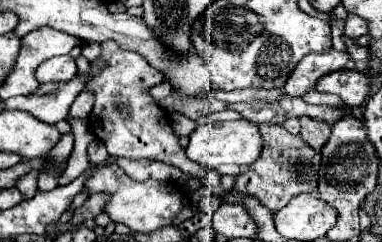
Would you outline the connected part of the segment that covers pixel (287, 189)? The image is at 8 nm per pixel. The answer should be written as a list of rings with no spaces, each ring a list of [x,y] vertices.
[[[260,123],[260,135],[264,139],[262,157],[254,165],[250,165],[244,173],[236,177],[234,189],[252,197],[258,197],[262,205],[266,205],[272,213],[282,209],[290,201],[290,197],[298,193],[312,193],[318,185],[318,169],[320,169],[320,153],[316,153],[310,145],[306,145],[298,135],[290,135],[282,125],[276,123]]]

